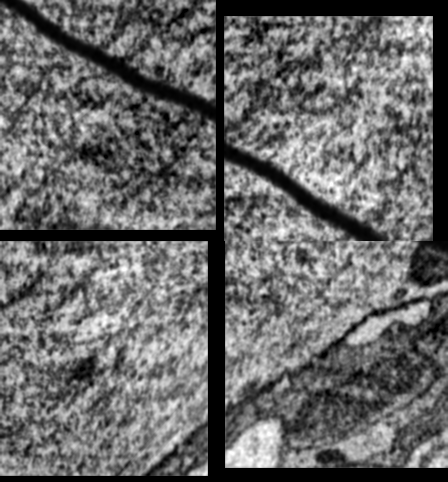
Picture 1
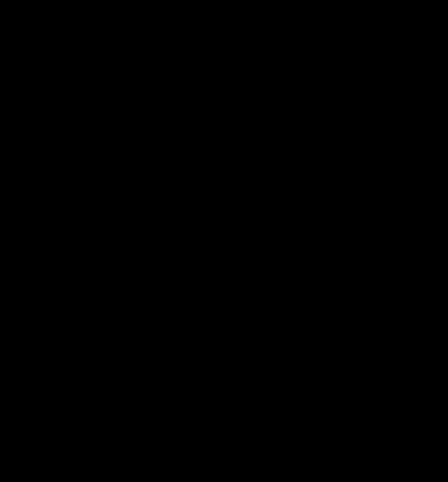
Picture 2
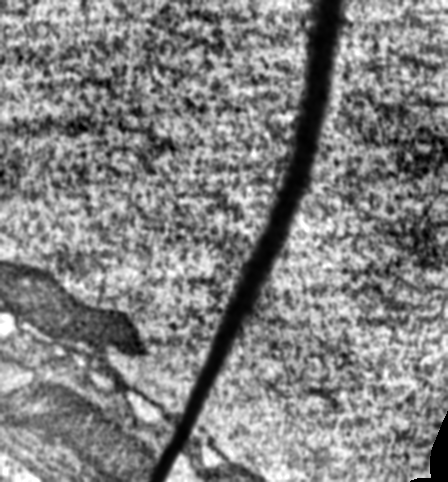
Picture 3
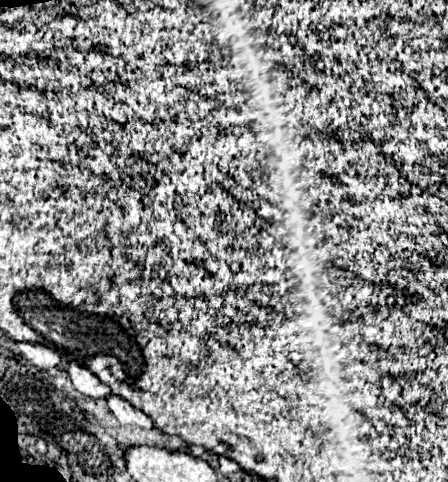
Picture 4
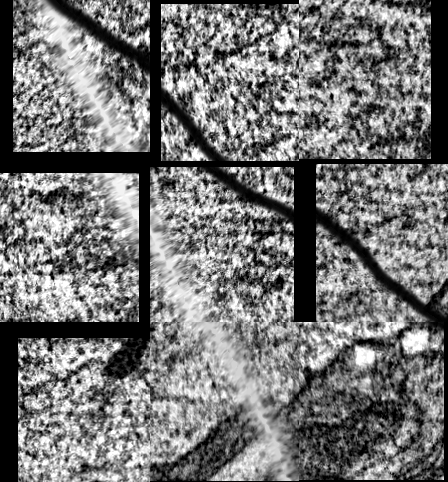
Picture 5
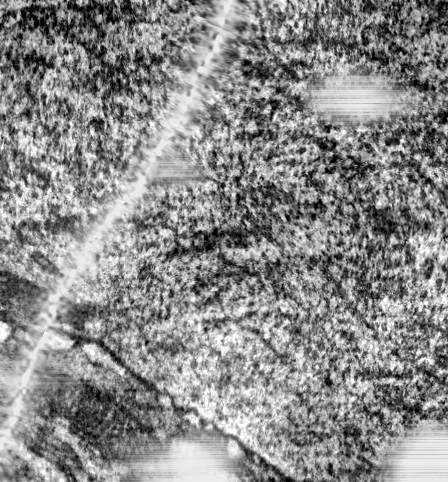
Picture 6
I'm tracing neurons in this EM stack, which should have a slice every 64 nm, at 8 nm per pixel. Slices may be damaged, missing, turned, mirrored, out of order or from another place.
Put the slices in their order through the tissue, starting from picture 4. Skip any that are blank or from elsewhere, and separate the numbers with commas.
4, 3, 6, 1, 5

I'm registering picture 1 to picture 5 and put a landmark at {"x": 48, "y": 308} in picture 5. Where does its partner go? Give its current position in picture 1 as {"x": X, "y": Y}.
{"x": 54, "y": 306}

